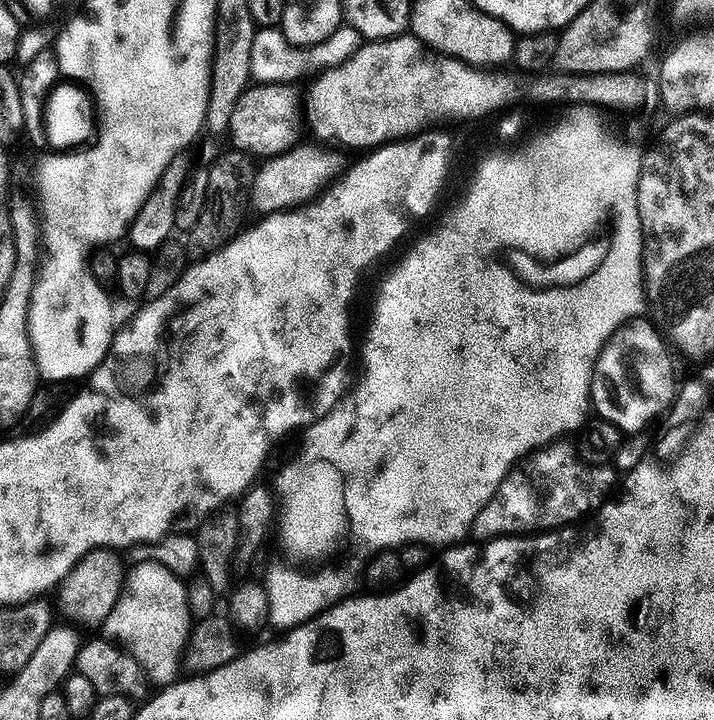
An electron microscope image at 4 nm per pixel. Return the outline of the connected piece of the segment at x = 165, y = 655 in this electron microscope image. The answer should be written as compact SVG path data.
M145 558L141 564L127 569L124 588L118 602L114 602L114 610L106 614L102 631L107 639L120 645L139 662L153 685L167 686L175 684L181 675L180 664L182 668L193 627L194 617L188 605L185 581L166 566Z

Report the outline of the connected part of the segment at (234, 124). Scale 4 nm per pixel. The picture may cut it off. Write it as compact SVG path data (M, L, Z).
M253 83L238 98L238 106L234 106L234 114L230 114L230 126L227 135L232 136L231 147L233 149L247 152L253 158L267 158L277 156L280 152L287 152L289 148L297 143L296 120L298 124L298 96L297 89L290 84L262 84Z

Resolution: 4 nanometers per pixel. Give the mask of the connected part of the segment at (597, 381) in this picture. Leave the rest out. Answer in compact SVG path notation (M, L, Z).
M637 318L628 321L604 343L592 376L590 404L595 415L624 434L643 433L643 428L655 416L660 418L667 413L678 391L672 356L668 353L669 345L661 329L647 320Z

